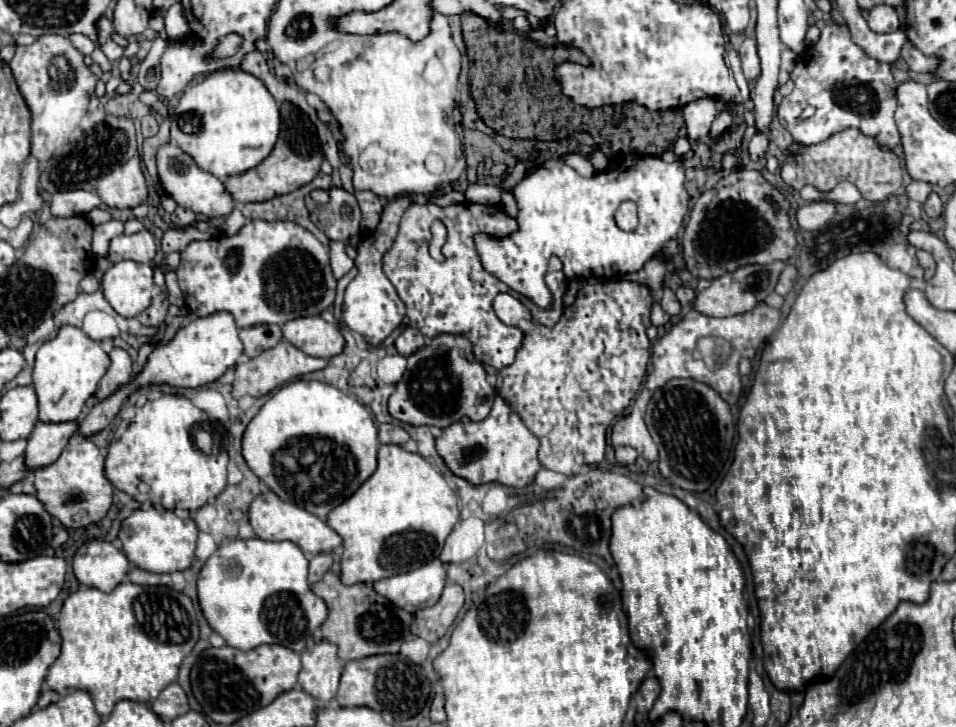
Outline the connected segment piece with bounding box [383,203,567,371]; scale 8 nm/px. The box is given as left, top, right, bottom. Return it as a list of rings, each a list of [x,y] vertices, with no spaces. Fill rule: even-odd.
[[[411,203],[401,217],[395,245],[383,257],[383,271],[387,279],[393,283],[393,287],[397,289],[399,299],[407,307],[407,317],[411,321],[409,325],[419,329],[425,337],[431,339],[443,333],[467,337],[475,347],[473,351],[475,359],[483,365],[495,367],[497,371],[511,365],[515,361],[515,353],[523,343],[523,331],[517,327],[509,327],[497,319],[491,307],[493,297],[501,291],[511,293],[531,311],[535,323],[551,327],[555,325],[555,321],[559,321],[563,313],[563,295],[567,291],[567,277],[563,275],[563,271],[548,272],[545,282],[553,295],[553,303],[551,309],[541,309],[531,299],[511,291],[503,281],[499,281],[495,275],[483,269],[473,237],[479,233],[491,237],[507,237],[515,231],[517,231],[517,221],[505,215],[505,211],[495,205],[459,203],[459,205],[439,207],[433,203],[427,205]],[[435,219],[445,221],[447,235],[449,235],[447,243],[443,245],[443,255],[445,255],[443,261],[435,261],[429,255],[429,241],[431,241],[429,227]]]

